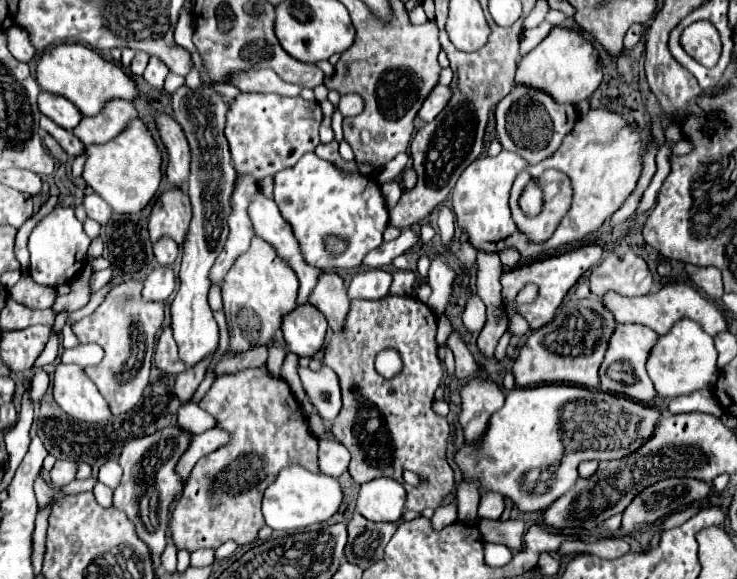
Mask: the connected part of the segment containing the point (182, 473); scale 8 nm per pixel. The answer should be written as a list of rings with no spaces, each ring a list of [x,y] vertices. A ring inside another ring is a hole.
[[[211,428],[211,430],[203,432],[203,434],[193,436],[189,448],[185,450],[181,460],[177,462],[177,468],[175,468],[177,476],[187,480],[189,474],[191,474],[191,468],[197,464],[197,460],[203,458],[205,454],[213,452],[219,444],[225,444],[227,440],[229,440],[229,434],[225,430],[221,430],[221,428]]]

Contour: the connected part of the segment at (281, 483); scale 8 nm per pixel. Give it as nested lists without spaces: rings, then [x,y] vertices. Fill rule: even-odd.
[[[289,466],[279,472],[277,480],[265,490],[263,516],[267,526],[277,532],[297,532],[317,522],[327,522],[341,506],[343,490],[339,482],[325,474],[313,474],[301,466]]]

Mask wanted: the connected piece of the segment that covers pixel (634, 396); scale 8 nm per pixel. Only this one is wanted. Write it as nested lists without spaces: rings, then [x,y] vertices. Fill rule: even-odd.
[[[619,324],[617,326],[617,332],[613,334],[613,340],[609,340],[609,352],[601,364],[601,372],[599,372],[599,378],[601,378],[601,390],[603,392],[613,392],[613,394],[623,394],[643,406],[649,406],[657,392],[653,388],[653,382],[647,374],[647,360],[649,360],[649,354],[657,342],[657,334],[651,330],[651,328],[645,328],[645,326],[639,326],[639,324]]]

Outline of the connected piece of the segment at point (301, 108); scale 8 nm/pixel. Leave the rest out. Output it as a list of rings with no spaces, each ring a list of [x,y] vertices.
[[[239,94],[227,110],[225,138],[229,142],[233,166],[237,172],[247,172],[259,180],[273,176],[297,164],[297,160],[319,146],[319,124],[323,120],[321,106],[301,96],[285,98],[279,94]]]

